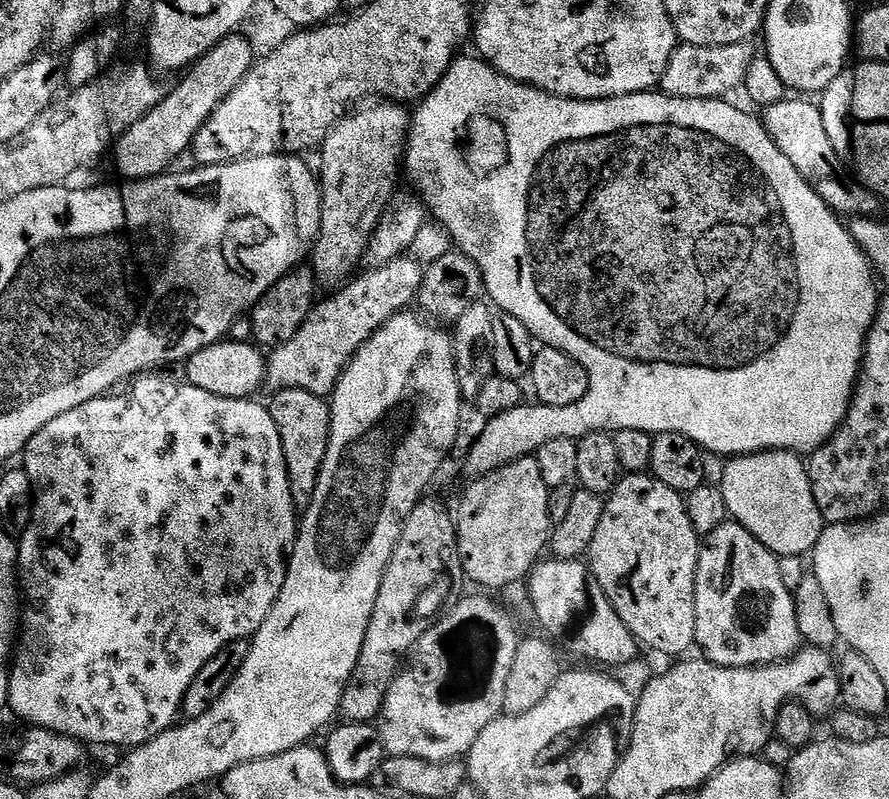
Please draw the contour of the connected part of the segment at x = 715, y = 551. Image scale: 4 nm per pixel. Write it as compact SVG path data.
M735 522L720 524L708 536L700 561L694 564L694 607L696 638L703 659L719 668L754 668L784 662L801 651L802 637L796 621L796 602L790 588L780 577L781 561Z

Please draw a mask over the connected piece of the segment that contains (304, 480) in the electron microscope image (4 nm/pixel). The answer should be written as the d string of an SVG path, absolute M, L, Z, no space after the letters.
M281 388L275 393L272 404L267 405L268 413L278 426L278 434L288 467L288 479L293 485L315 485L328 446L328 429L332 423L330 404L323 395L307 392L301 388Z

